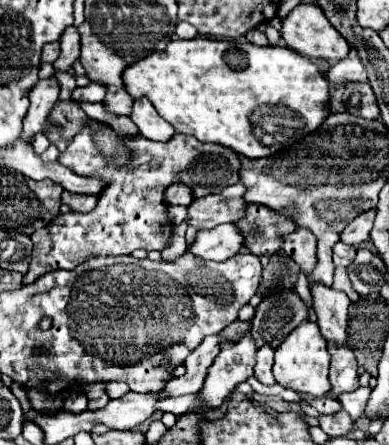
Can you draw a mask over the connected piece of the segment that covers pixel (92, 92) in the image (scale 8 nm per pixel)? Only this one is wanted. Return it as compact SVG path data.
M88 83L86 87L76 87L72 93L74 101L102 101L104 99L104 87L96 83Z

